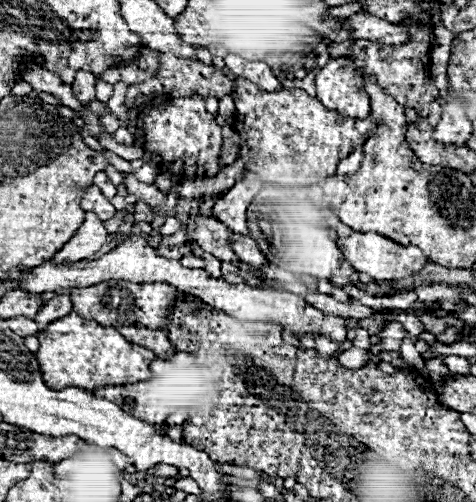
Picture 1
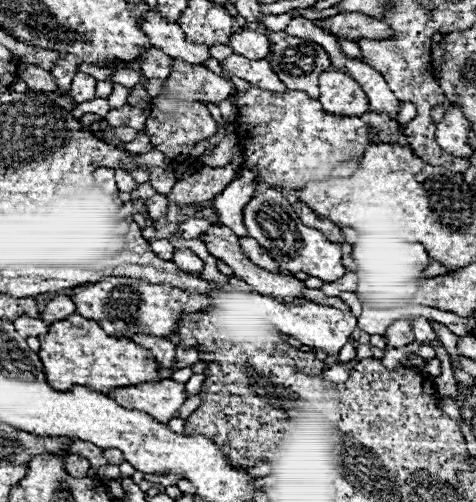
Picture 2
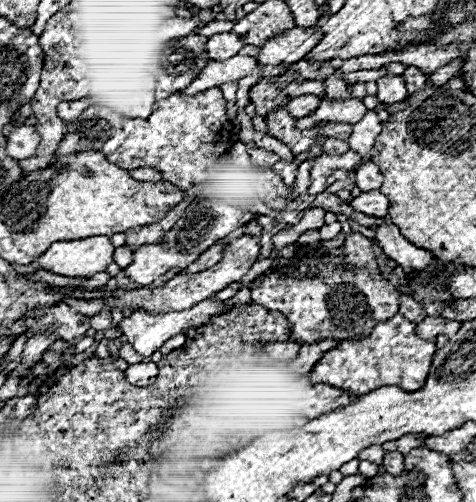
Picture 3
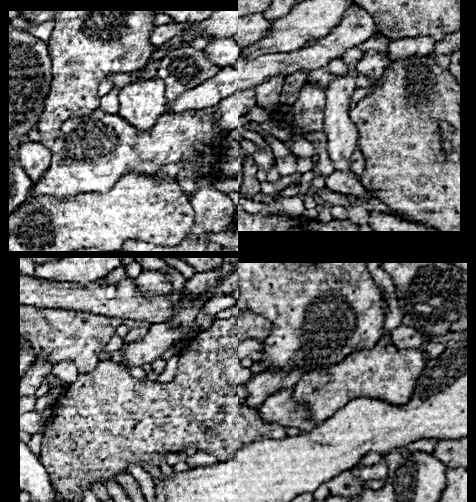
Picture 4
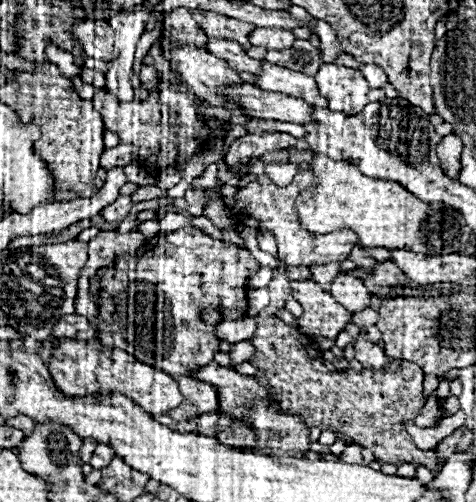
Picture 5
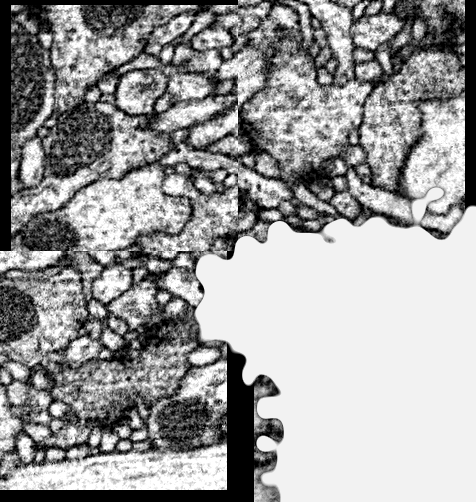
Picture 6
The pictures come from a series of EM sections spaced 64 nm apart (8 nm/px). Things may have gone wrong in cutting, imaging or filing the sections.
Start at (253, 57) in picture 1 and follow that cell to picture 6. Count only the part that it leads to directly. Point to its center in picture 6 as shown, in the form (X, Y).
(215, 38)

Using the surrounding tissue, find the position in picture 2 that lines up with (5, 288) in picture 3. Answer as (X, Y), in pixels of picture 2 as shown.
(470, 288)

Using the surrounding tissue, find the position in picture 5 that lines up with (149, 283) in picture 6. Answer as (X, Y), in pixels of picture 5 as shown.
(314, 295)

